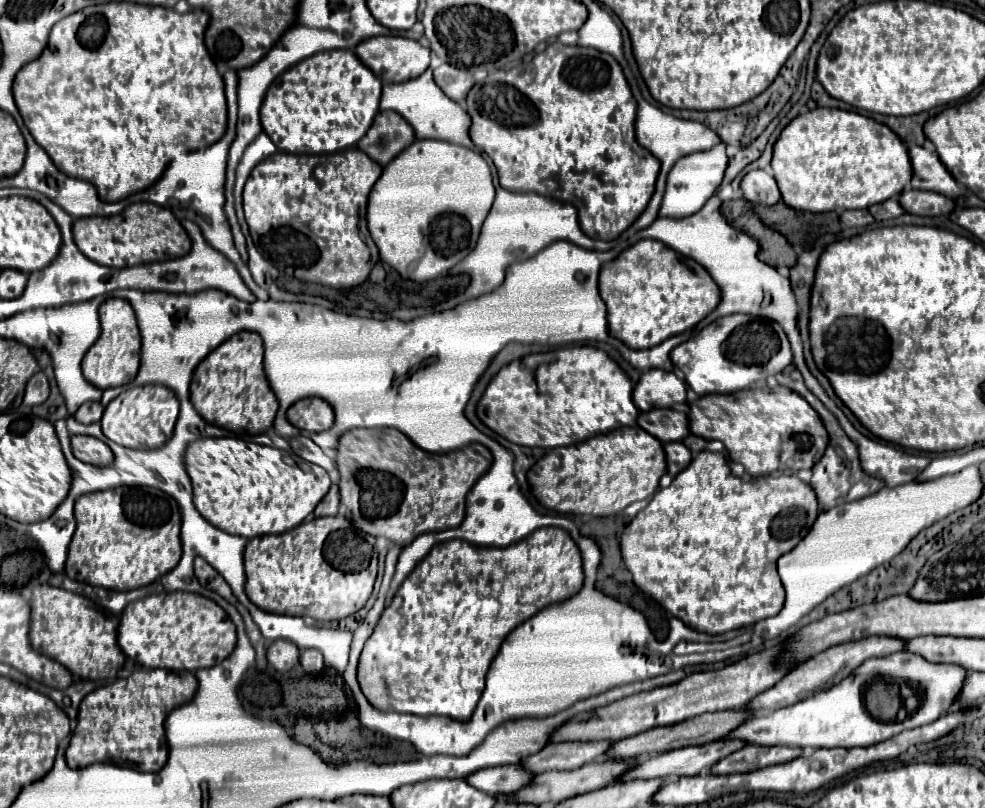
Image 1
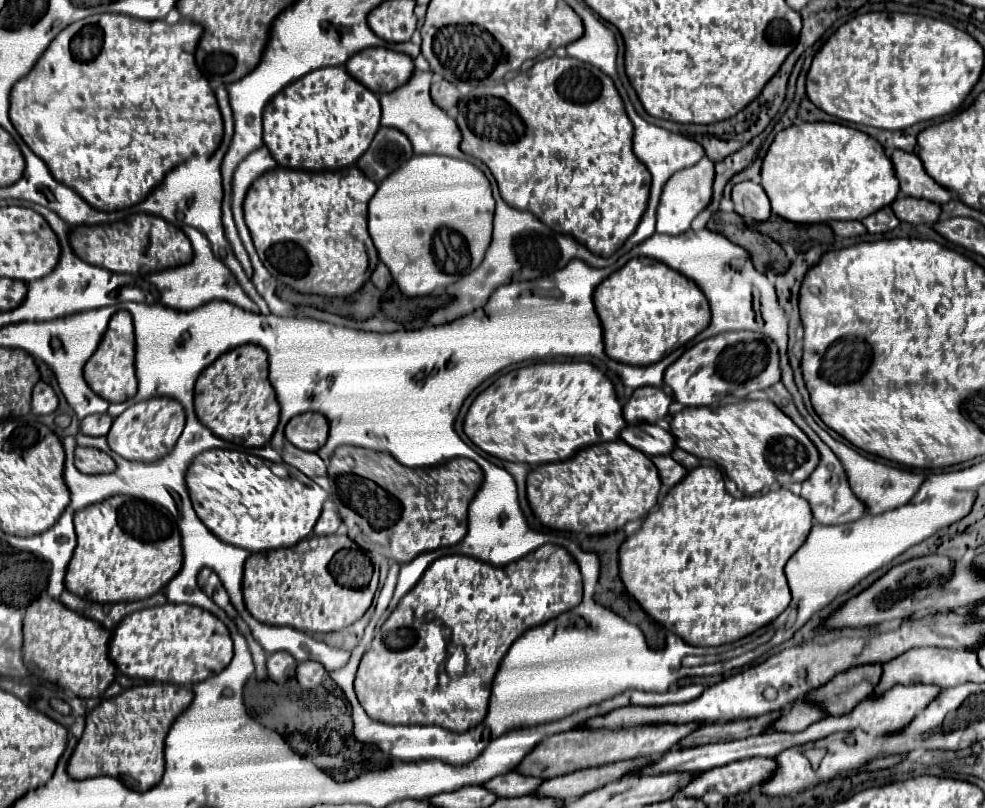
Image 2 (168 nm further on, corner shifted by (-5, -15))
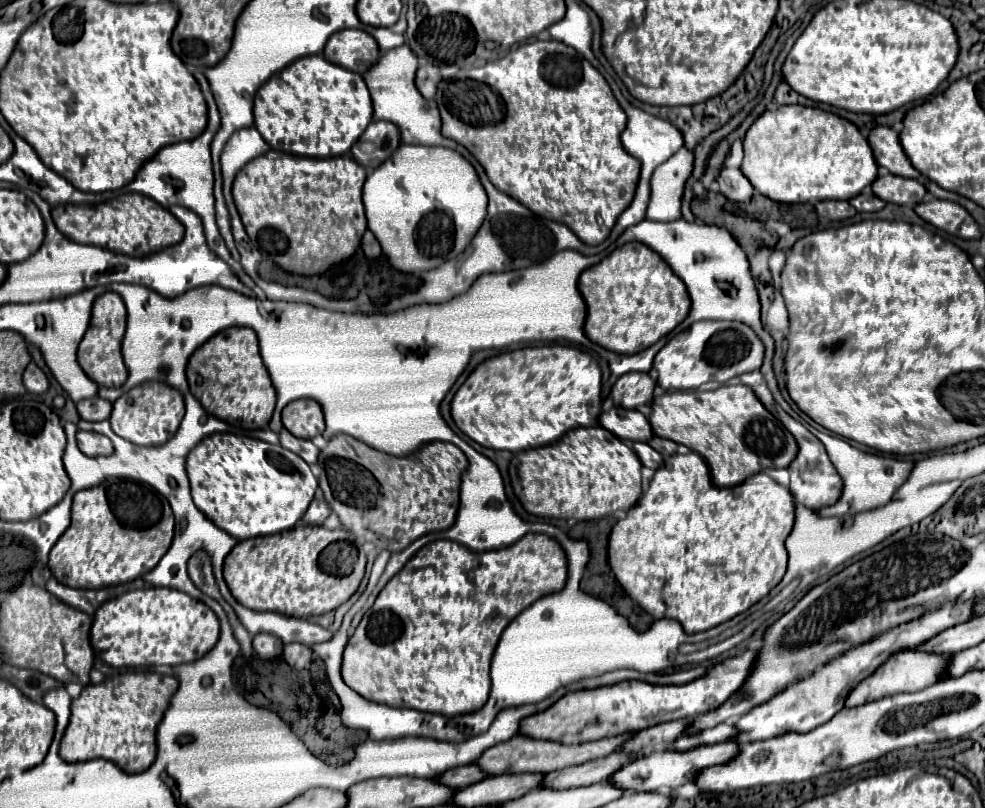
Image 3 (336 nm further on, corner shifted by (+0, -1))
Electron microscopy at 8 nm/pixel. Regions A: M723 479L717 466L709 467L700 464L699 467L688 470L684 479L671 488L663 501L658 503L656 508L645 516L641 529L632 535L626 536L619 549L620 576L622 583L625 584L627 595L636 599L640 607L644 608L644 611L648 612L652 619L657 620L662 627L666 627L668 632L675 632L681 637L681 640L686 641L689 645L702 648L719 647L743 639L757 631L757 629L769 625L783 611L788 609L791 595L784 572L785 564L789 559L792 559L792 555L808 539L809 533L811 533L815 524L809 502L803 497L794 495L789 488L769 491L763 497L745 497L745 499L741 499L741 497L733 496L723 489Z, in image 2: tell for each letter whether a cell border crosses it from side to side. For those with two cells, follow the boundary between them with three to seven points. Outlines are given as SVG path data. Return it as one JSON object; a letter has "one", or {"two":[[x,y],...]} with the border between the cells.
{"A":"one"}

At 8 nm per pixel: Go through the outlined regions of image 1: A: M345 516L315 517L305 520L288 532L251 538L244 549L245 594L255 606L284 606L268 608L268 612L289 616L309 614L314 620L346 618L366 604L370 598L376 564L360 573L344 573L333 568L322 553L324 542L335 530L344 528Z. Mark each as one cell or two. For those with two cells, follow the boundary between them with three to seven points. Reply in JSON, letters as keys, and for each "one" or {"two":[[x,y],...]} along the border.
{"A":"one"}

